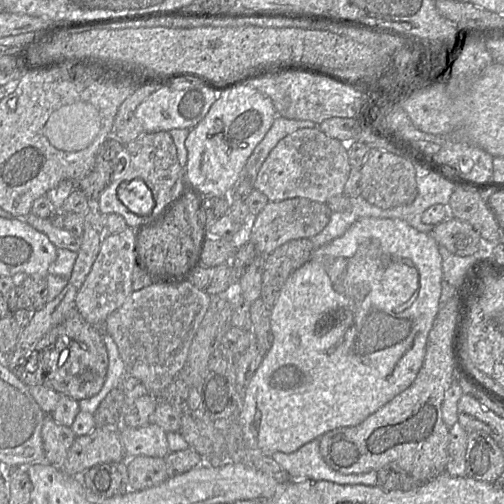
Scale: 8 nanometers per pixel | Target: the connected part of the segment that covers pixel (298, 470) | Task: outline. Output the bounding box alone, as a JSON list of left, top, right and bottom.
[271,438,378,486]

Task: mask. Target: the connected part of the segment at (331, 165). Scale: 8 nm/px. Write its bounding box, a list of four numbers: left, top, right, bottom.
[254,125,351,203]

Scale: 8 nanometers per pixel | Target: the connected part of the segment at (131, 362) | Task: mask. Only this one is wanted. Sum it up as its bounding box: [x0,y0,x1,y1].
[104,279,211,393]

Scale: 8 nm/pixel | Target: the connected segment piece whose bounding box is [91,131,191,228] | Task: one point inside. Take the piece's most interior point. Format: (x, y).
(153, 180)

